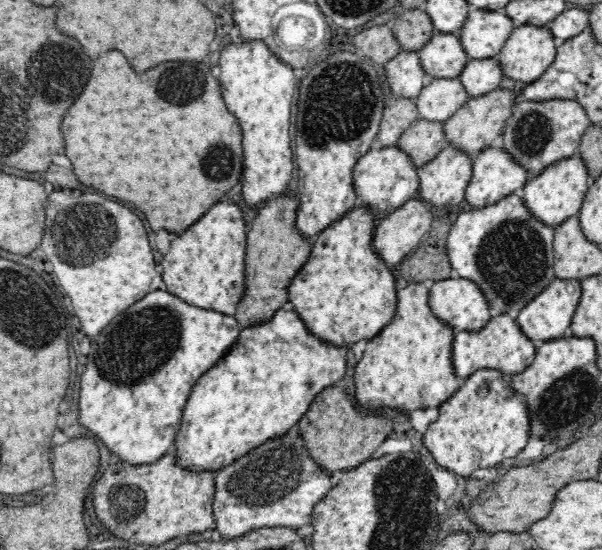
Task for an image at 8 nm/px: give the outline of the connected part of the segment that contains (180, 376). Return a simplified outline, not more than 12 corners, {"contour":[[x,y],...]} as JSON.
{"contour":[[147,293],[91,341],[81,425],[129,465],[173,448],[234,316]]}

